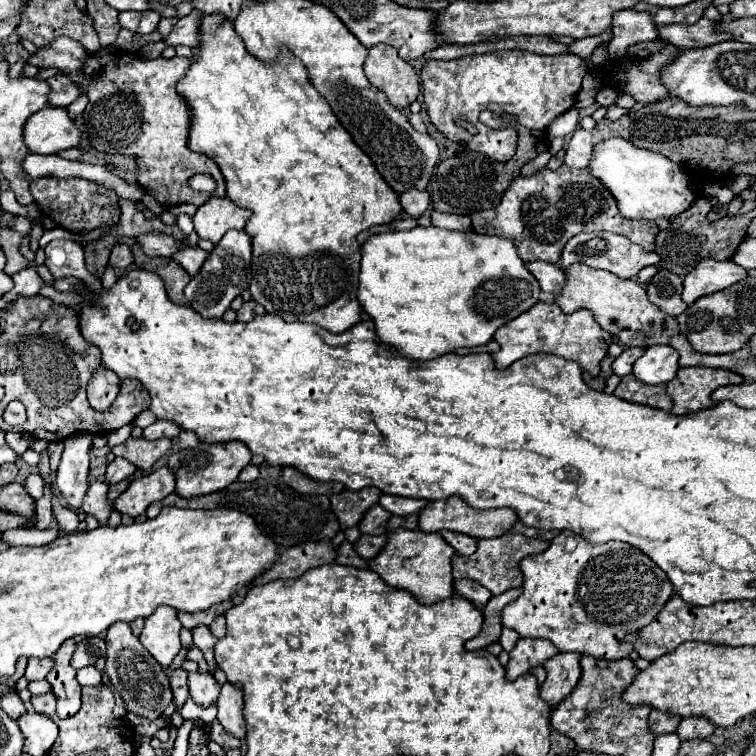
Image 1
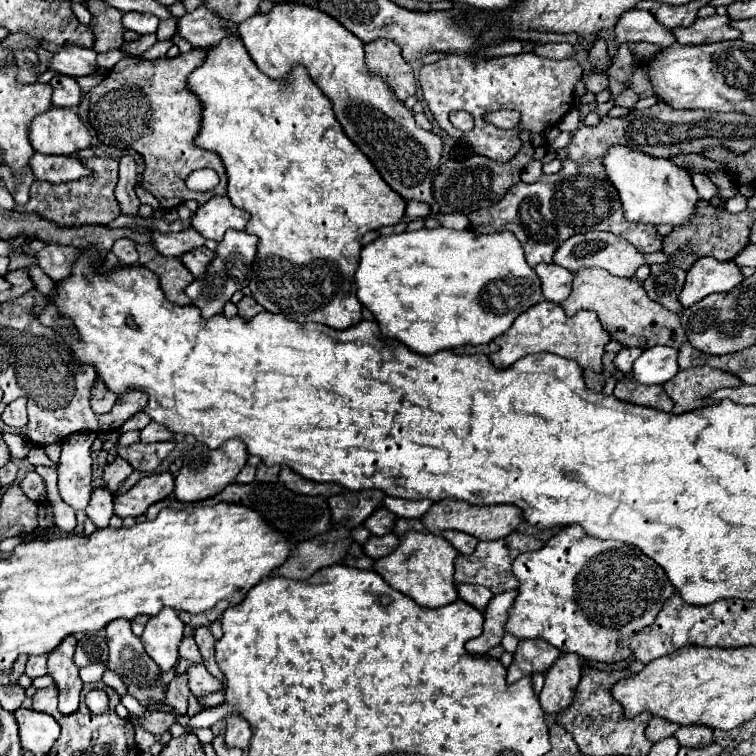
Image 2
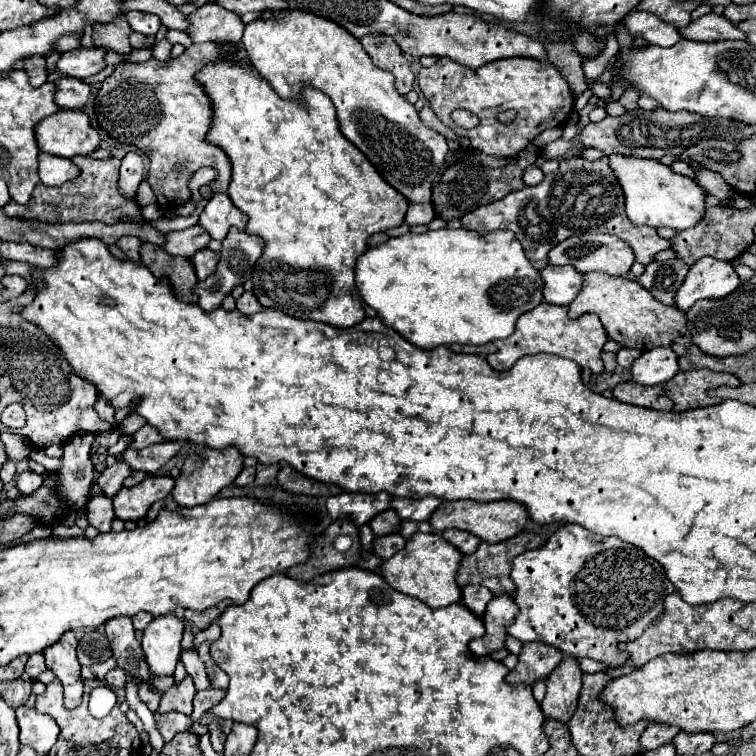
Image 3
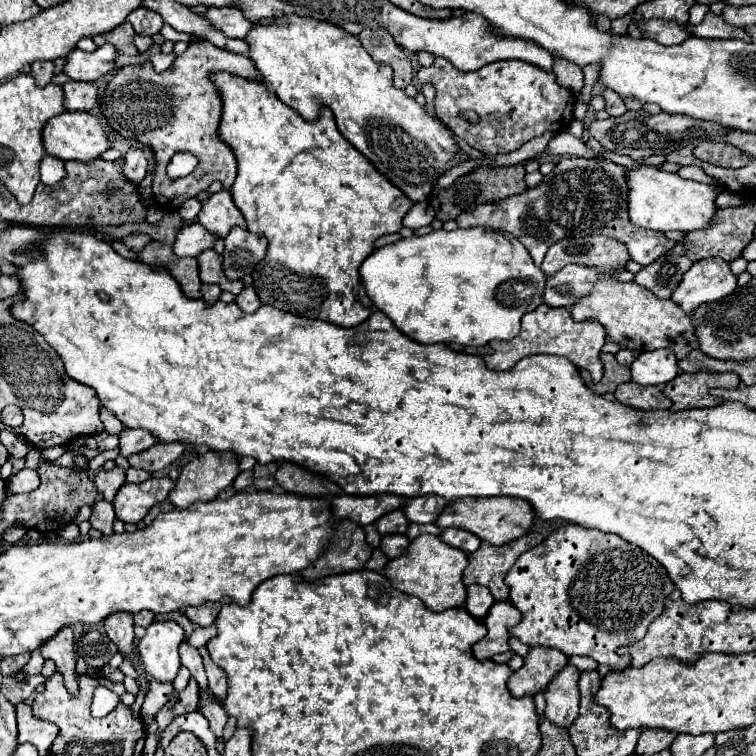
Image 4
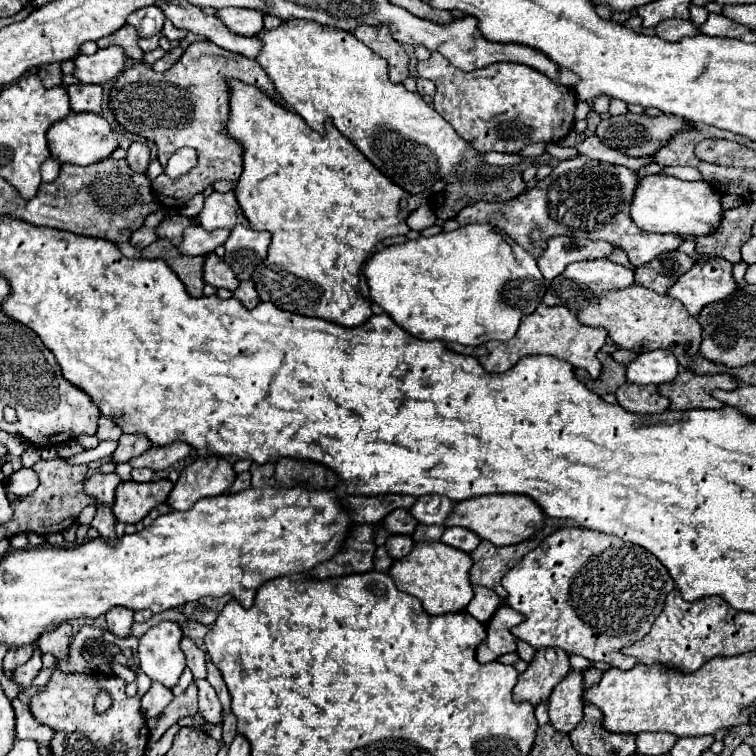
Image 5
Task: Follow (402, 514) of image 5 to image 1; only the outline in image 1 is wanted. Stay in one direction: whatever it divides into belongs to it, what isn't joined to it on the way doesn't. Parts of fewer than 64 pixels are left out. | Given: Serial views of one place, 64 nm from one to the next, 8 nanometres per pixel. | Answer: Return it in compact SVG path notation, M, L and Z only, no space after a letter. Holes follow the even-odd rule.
M376 504L366 512L366 516L360 520L358 528L362 530L362 534L386 534L388 520L390 520L390 512L386 512L384 508L380 508Z

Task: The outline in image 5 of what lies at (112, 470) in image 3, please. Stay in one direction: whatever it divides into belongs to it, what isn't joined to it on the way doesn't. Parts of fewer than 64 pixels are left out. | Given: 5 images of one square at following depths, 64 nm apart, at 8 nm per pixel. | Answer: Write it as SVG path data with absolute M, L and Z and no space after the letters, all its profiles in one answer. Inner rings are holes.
M96 472L84 480L84 492L88 496L94 496L98 500L98 504L110 506L114 502L114 490L116 490L118 482L120 482L120 478L116 474Z

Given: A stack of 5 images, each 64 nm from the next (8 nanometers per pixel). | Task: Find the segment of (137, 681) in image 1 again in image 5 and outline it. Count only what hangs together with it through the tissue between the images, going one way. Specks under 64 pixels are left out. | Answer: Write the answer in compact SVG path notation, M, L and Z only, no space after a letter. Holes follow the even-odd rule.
M110 608L106 612L106 622L108 622L108 630L120 638L130 636L130 626L132 626L132 610L130 608Z

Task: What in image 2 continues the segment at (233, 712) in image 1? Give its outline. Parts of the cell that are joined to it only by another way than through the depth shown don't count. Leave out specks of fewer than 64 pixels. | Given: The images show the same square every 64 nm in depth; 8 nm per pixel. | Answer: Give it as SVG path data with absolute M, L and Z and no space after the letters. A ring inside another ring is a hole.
M226 716L224 718L228 722L228 732L226 732L226 746L228 748L242 748L248 750L250 740L252 740L252 728L246 720L242 720L240 716Z

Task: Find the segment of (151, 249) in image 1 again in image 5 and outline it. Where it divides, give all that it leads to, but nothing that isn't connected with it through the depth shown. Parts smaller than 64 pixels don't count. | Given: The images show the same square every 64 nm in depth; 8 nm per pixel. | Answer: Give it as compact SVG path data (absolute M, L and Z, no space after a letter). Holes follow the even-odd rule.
M200 224L186 228L184 230L184 242L180 244L180 252L190 254L190 256L200 256L214 252L216 246L222 246L230 236L230 230L220 228L220 230L204 230Z

